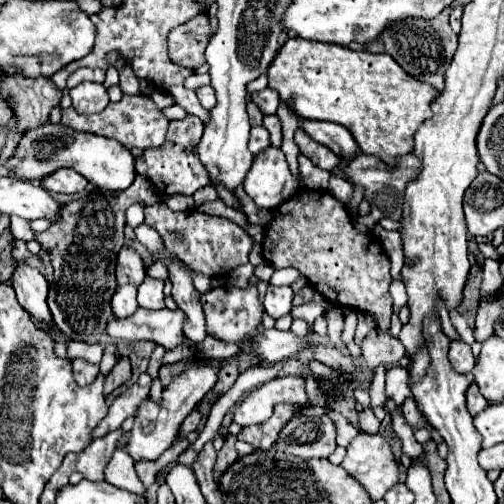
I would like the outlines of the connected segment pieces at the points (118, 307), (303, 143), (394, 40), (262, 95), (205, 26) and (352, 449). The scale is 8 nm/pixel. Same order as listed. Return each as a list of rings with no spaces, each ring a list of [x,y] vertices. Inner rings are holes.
[[[129,285],[117,287],[111,305],[113,305],[115,317],[119,317],[119,319],[125,319],[125,317],[133,315],[139,309],[139,305],[137,305],[137,289],[129,287]]]
[[[301,127],[295,131],[295,143],[299,145],[301,153],[305,153],[305,155],[307,155],[315,165],[319,165],[321,169],[331,171],[331,169],[337,167],[339,161],[341,161],[339,155],[335,155],[331,149],[327,149],[327,147],[321,145],[321,143],[317,143],[315,139],[311,139]]]
[[[457,3],[441,11],[441,15],[437,15],[437,19],[431,19],[431,21],[409,19],[405,23],[393,23],[393,27],[389,27],[389,31],[385,31],[381,39],[367,45],[367,51],[389,53],[411,77],[423,83],[429,83],[437,91],[441,91],[441,87],[445,85],[445,71],[457,49],[457,35],[451,31],[451,25],[449,25],[449,13],[455,5]]]
[[[269,87],[263,89],[263,91],[259,91],[259,93],[253,93],[251,101],[261,109],[263,115],[271,115],[279,107],[279,95],[277,95],[277,91],[273,91]]]
[[[199,13],[187,23],[175,27],[169,33],[169,51],[173,61],[185,67],[199,67],[205,63],[205,47],[211,39],[211,17]]]
[[[359,433],[349,443],[341,467],[359,479],[373,501],[383,499],[383,495],[399,481],[399,465],[391,453],[391,445],[379,433]]]

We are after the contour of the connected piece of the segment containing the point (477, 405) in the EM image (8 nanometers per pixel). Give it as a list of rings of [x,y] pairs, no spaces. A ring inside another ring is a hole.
[[[473,383],[473,385],[469,387],[469,391],[467,391],[467,409],[469,409],[469,413],[471,413],[471,415],[477,415],[477,413],[481,413],[487,405],[489,405],[487,399],[479,393],[479,387]]]

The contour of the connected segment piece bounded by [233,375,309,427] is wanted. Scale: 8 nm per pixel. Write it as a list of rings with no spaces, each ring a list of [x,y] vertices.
[[[277,377],[267,381],[265,385],[251,391],[237,407],[233,407],[233,421],[241,427],[259,425],[271,419],[275,405],[289,403],[289,405],[309,405],[309,397],[305,391],[303,377]]]

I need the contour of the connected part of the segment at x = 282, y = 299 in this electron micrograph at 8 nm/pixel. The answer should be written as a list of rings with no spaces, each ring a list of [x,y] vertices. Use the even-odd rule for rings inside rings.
[[[269,283],[267,293],[263,297],[263,307],[271,317],[279,319],[281,315],[291,311],[291,299],[293,299],[291,287],[275,287]]]

